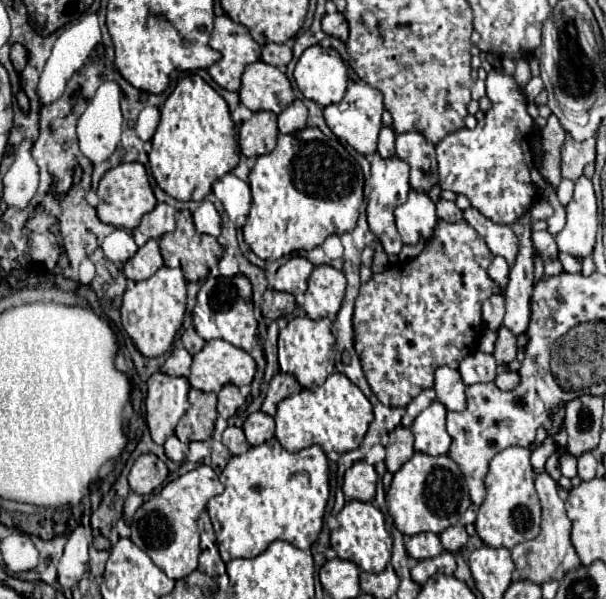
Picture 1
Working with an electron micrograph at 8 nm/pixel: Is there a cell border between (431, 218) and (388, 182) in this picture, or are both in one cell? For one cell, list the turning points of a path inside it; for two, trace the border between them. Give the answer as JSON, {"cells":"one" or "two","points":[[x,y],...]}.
{"cells":"two","points":[[404,244],[396,228],[394,210],[395,207],[407,201],[409,191],[413,189]]}

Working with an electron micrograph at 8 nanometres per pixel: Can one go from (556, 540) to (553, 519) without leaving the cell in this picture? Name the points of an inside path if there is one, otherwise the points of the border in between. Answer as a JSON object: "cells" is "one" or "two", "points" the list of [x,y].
{"cells":"one","points":[[551,530]]}

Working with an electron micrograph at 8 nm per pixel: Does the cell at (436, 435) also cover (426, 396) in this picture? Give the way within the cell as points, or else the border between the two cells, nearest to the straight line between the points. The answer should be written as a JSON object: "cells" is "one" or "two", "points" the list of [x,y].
{"cells":"two","points":[[411,426],[415,417],[429,407],[436,398]]}

